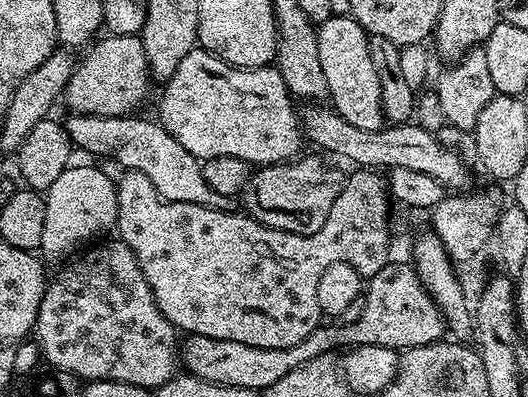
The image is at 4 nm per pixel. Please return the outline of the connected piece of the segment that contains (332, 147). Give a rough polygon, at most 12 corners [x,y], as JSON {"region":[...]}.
{"region":[[307,103],[301,128],[324,154],[376,171],[431,175],[451,191],[467,165],[430,129],[365,131]]}

